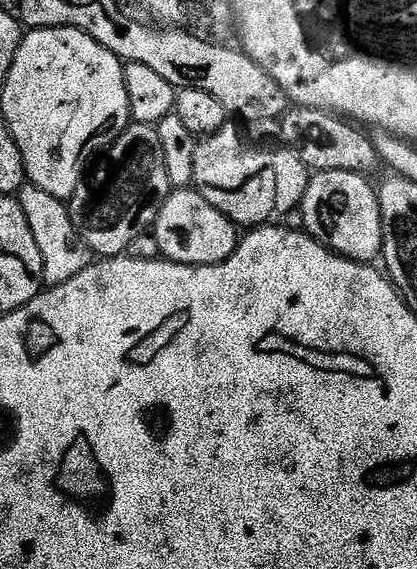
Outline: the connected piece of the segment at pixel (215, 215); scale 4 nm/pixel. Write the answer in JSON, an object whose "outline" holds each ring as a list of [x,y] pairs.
{"outline":[[[194,188],[177,189],[170,193],[157,215],[153,232],[157,239],[157,247],[160,254],[168,261],[176,261],[182,265],[216,265],[233,255],[233,251],[239,246],[241,233],[237,226],[228,217],[221,215],[213,203],[205,203],[205,199],[196,193]]]}

